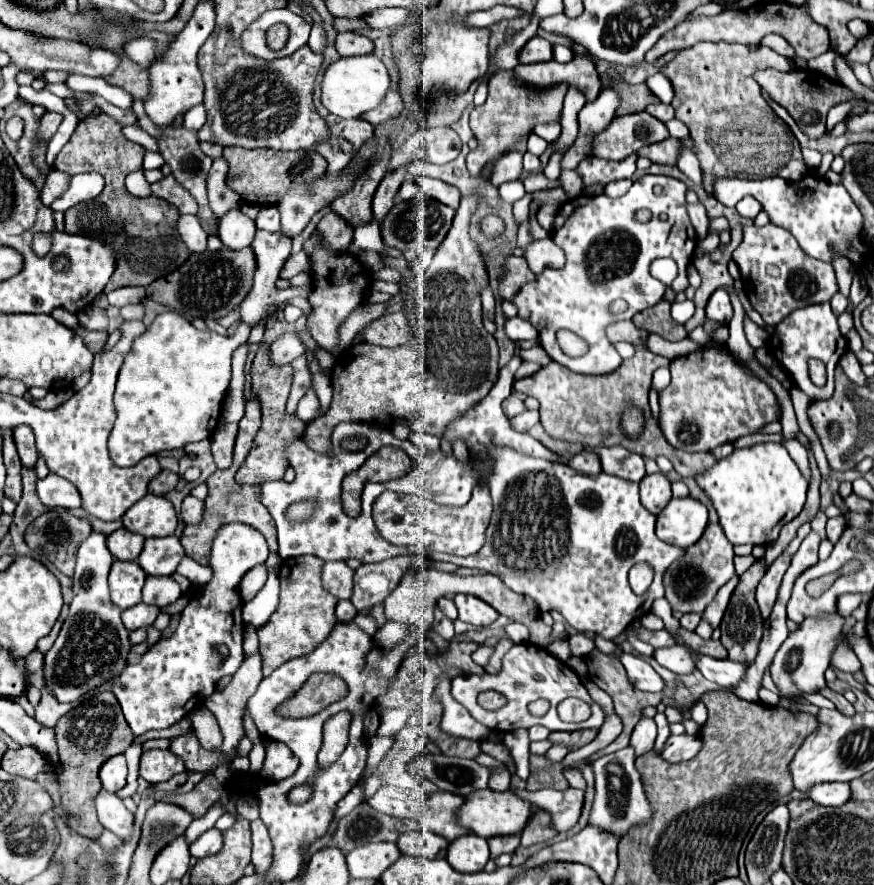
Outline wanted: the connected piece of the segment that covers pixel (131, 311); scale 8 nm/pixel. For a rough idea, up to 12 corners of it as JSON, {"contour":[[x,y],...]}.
{"contour":[[143,304],[123,306],[123,320],[143,320]]}

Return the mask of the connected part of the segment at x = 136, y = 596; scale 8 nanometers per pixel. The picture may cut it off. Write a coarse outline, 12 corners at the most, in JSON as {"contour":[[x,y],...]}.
{"contour":[[113,560],[111,600],[121,608],[141,602],[147,574],[137,562]]}

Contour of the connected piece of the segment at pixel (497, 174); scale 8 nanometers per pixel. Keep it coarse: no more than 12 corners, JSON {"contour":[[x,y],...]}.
{"contour":[[507,152],[491,172],[491,184],[517,180],[523,152]]}

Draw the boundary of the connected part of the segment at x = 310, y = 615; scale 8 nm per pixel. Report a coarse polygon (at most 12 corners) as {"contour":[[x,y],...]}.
{"contour":[[323,560],[281,562],[279,606],[257,629],[263,676],[329,634]]}

